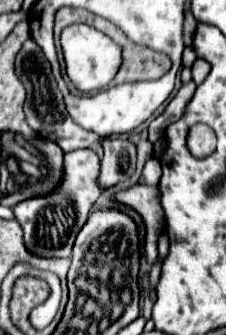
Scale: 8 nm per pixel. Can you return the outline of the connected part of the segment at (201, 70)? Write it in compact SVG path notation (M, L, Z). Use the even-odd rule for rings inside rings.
M196 59L194 65L192 65L192 79L194 79L194 83L196 85L202 83L204 77L208 75L208 71L210 71L210 63L204 61L204 59Z

